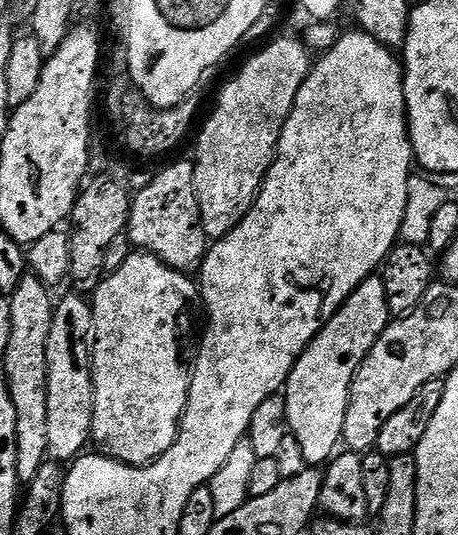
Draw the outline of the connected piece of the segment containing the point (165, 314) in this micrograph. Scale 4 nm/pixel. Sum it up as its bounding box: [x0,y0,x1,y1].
[90,252,196,466]

